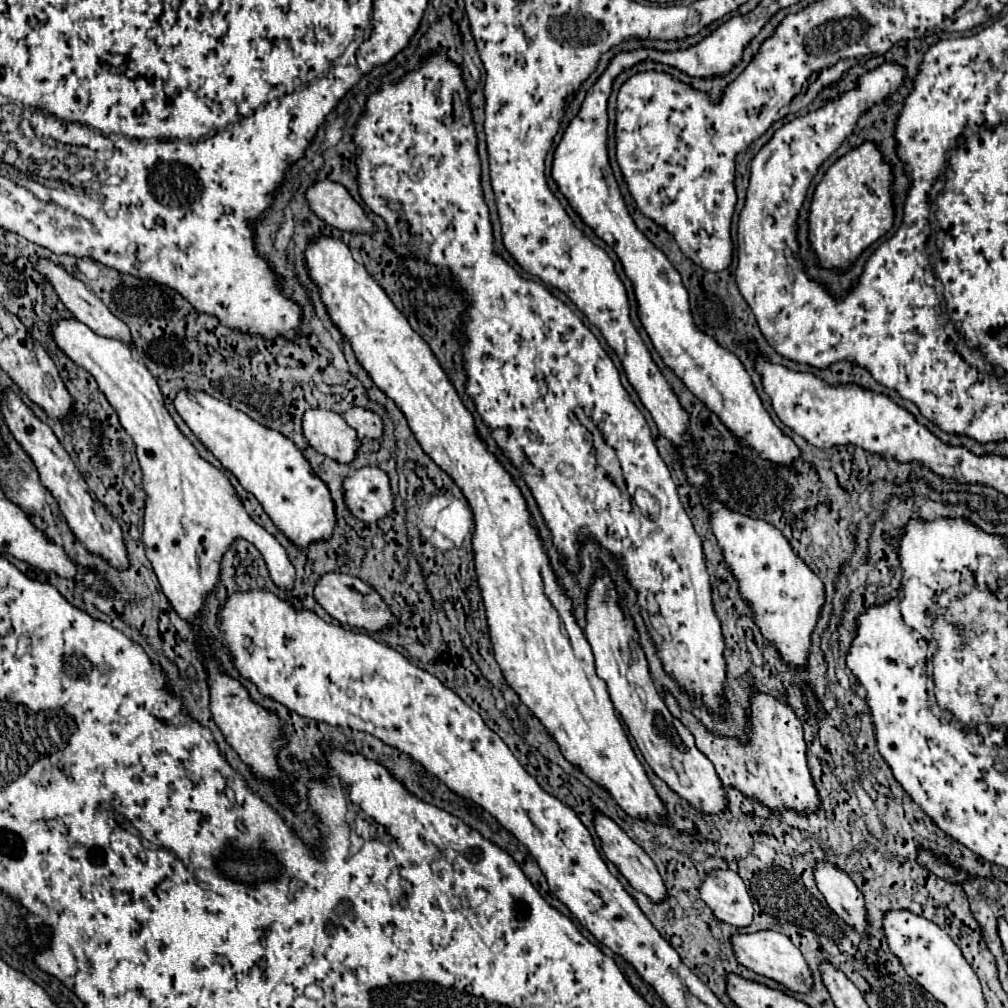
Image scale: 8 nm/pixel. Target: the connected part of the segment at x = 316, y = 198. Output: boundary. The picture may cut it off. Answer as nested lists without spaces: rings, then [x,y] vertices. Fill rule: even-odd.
[[[330,179],[316,181],[306,189],[306,201],[318,219],[340,231],[362,233],[374,229],[362,207],[340,183],[334,183]]]

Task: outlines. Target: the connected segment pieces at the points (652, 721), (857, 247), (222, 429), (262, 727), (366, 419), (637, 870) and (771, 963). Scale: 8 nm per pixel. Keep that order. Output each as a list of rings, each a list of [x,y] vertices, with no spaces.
[[[602,575],[590,587],[590,595],[586,601],[586,639],[596,659],[596,673],[598,677],[602,677],[602,681],[606,681],[614,709],[624,719],[646,763],[674,793],[686,799],[700,813],[720,815],[728,811],[726,791],[722,781],[718,781],[718,773],[714,773],[714,765],[704,753],[696,749],[692,733],[676,717],[672,717],[664,699],[656,691],[648,673],[646,657],[638,645],[634,623],[624,617],[624,613],[616,605],[616,599],[618,593],[614,591],[612,581]]]
[[[862,143],[860,147],[852,149],[844,157],[840,157],[822,177],[818,183],[808,217],[808,241],[812,251],[816,253],[818,267],[822,269],[838,269],[846,271],[866,247],[870,247],[876,239],[880,239],[894,221],[894,209],[890,199],[890,167],[882,163],[882,157],[872,143]]]
[[[196,389],[178,391],[174,407],[192,433],[224,465],[224,469],[228,469],[240,481],[240,485],[260,501],[274,525],[290,541],[306,547],[312,541],[328,539],[332,535],[336,517],[330,491],[312,473],[302,451],[298,451],[288,437],[258,425],[242,411],[232,409],[226,401],[214,399]]]
[[[208,659],[208,685],[210,685],[210,711],[214,717],[214,723],[220,727],[226,741],[240,755],[240,759],[252,769],[254,775],[270,779],[270,781],[278,781],[282,773],[278,769],[276,755],[278,755],[278,749],[286,743],[284,737],[280,735],[280,719],[274,713],[250,701],[248,691],[238,681],[224,675],[216,667],[214,659]]]
[[[352,407],[342,417],[358,433],[360,441],[378,439],[382,435],[382,419],[378,415],[374,415],[372,411],[366,411],[366,409],[360,409],[360,407]]]
[[[596,815],[594,827],[596,827],[596,833],[600,837],[600,843],[602,843],[606,857],[618,867],[618,871],[628,879],[628,883],[636,891],[642,891],[646,897],[650,897],[650,901],[666,901],[666,885],[664,885],[654,861],[642,851],[642,847],[638,847],[614,821],[610,821],[604,815]]]
[[[758,931],[758,933],[750,933],[750,935],[736,935],[736,937],[732,937],[732,947],[734,947],[736,959],[740,965],[744,965],[746,969],[750,969],[762,977],[774,979],[776,983],[784,985],[788,991],[800,993],[800,985],[806,985],[806,987],[814,985],[812,973],[810,973],[810,967],[808,967],[804,955],[782,933]]]

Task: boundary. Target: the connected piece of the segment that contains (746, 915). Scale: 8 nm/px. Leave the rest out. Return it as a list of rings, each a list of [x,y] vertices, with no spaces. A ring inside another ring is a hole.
[[[712,871],[700,887],[702,901],[712,909],[718,921],[726,921],[738,929],[748,927],[754,917],[752,899],[734,871]]]

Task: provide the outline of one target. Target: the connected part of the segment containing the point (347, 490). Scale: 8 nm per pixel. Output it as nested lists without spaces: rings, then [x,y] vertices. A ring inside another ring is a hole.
[[[378,467],[356,469],[350,477],[342,479],[344,505],[360,521],[372,523],[392,511],[390,481]]]

